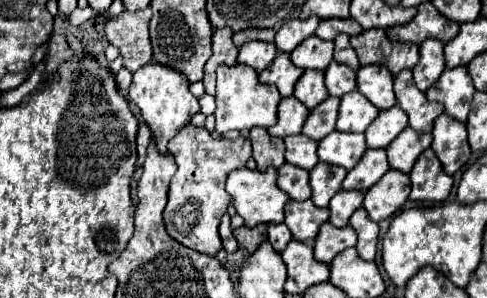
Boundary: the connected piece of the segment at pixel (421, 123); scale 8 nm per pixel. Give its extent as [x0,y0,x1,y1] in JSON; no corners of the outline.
[395,69,443,133]

